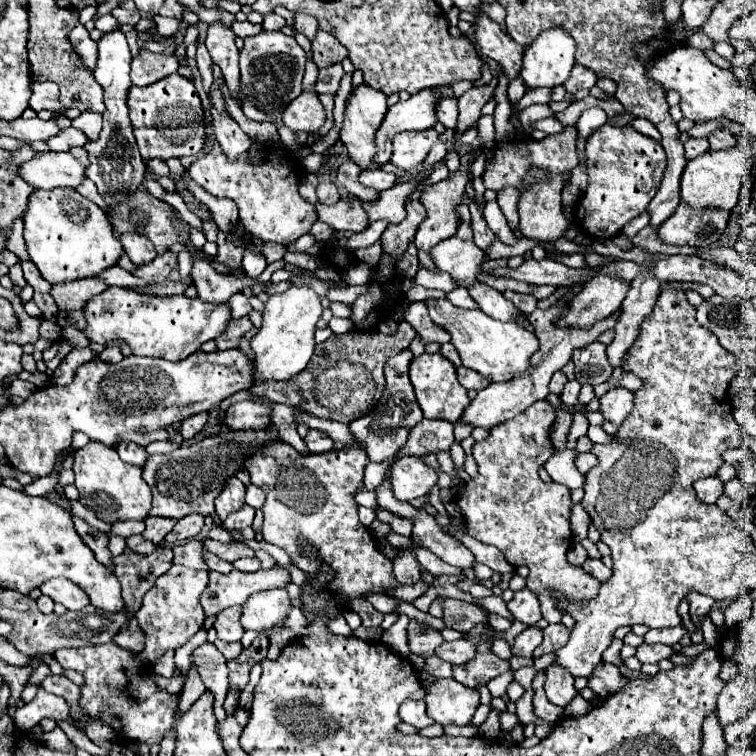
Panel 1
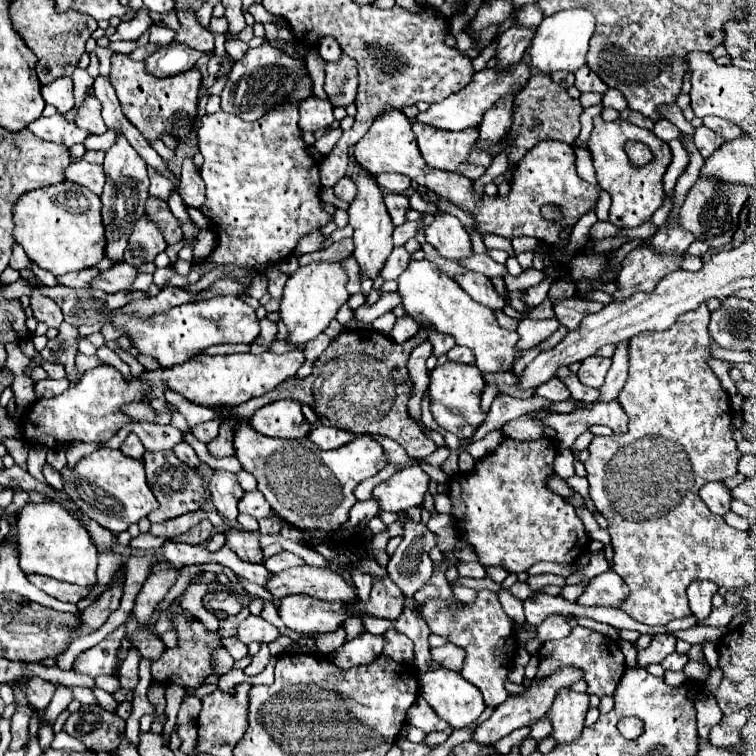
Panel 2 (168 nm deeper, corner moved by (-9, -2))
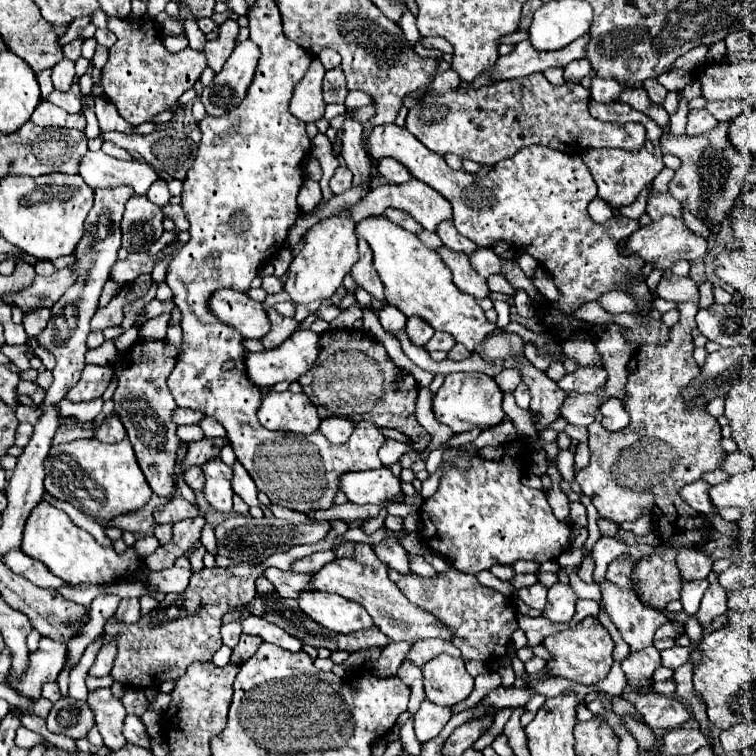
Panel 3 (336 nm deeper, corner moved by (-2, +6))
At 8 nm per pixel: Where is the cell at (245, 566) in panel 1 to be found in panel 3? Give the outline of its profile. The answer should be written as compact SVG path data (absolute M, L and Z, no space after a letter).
M319 551L319 553L313 553L313 555L305 557L305 559L295 561L293 571L297 571L297 573L315 573L317 569L331 563L333 559L337 559L337 555L333 551Z

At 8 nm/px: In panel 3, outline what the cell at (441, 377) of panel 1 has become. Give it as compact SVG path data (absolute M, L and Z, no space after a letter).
M475 371L449 373L433 397L433 413L441 423L451 427L453 433L463 433L473 427L487 429L503 423L505 411L501 403L503 403L503 393L499 391L499 385L495 383L493 377L485 373L475 373Z

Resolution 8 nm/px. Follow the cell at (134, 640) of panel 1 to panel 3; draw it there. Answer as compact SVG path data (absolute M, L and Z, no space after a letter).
M41 501L29 515L23 531L23 543L21 549L47 565L47 569L63 579L67 585L79 585L79 583L93 583L93 585L115 585L121 581L129 581L137 575L137 571L143 567L143 559L137 555L135 549L127 549L123 555L115 553L113 547L99 545L93 535L77 527L61 509L49 505L47 501Z

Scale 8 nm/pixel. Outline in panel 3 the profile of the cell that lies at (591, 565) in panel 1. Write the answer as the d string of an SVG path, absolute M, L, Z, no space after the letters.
M605 581L599 585L601 587L601 593L603 593L603 603L605 603L605 611L609 613L611 621L617 625L623 641L631 647L631 651L641 651L641 649L647 649L653 645L653 633L665 625L665 623L671 623L673 619L669 619L667 615L661 615L649 607L645 607L639 597L633 593L633 591L625 591L625 589L619 589L617 585Z

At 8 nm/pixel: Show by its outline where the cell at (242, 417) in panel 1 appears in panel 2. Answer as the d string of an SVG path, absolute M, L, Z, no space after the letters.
M290 399L260 407L250 417L250 425L266 437L284 437L284 439L302 439L310 431L310 425L302 415L300 405Z

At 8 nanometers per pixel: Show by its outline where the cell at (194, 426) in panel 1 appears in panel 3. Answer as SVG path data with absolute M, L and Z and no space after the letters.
M205 417L205 419L199 423L199 427L205 431L207 437L221 437L221 439L227 439L227 431L225 431L223 425L221 425L217 419L213 419L213 417Z

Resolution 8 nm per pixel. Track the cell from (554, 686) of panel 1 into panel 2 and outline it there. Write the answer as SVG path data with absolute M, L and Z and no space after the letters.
M570 687L558 691L550 711L543 716L550 717L552 735L558 743L570 743L580 735L588 707L588 693L574 693Z

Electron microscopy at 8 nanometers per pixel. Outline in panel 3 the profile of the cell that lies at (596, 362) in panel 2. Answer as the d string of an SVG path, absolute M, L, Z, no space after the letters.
M579 367L575 373L565 375L557 385L563 391L575 393L593 393L607 383L607 371L597 367Z

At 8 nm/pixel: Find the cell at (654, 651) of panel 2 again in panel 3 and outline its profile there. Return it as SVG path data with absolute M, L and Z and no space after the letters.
M647 647L645 651L639 651L637 655L629 655L623 663L621 669L627 677L627 683L633 687L645 687L653 683L653 671L661 665L659 651L655 647Z

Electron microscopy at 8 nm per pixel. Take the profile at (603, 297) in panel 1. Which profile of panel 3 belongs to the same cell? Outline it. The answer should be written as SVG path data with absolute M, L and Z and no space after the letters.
M665 215L661 217L659 221L653 221L645 227L641 227L639 231L635 231L631 237L629 237L629 243L627 243L627 249L633 251L635 255L643 257L645 263L651 263L653 267L657 269L671 269L671 265L679 259L687 259L687 261L695 261L699 259L705 251L707 251L707 239L701 237L701 235L695 235L683 219L679 217L671 217L671 215Z

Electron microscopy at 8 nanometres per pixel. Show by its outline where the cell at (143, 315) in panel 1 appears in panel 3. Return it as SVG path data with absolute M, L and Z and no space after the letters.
M219 289L209 299L209 307L215 317L235 327L247 339L261 339L271 329L267 311L247 293L239 293L233 289Z

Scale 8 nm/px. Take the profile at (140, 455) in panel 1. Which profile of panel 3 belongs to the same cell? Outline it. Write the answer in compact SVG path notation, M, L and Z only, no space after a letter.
M107 417L107 419L103 419L95 437L103 443L117 443L117 441L125 439L125 427L121 425L121 421L117 417Z

